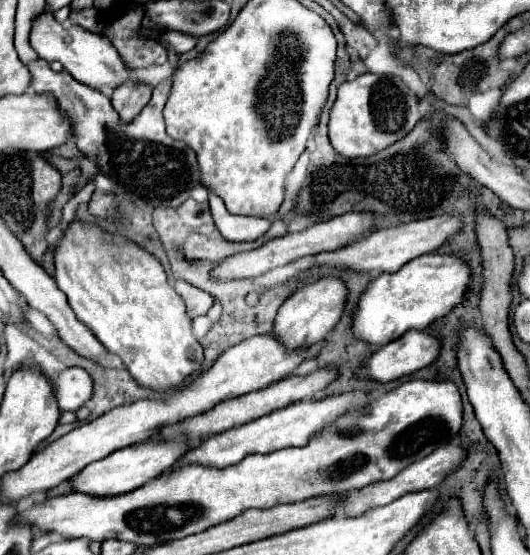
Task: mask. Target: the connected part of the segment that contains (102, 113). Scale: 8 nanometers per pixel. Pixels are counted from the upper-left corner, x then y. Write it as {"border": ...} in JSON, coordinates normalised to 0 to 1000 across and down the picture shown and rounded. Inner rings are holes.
{"border":[[[64,108],[53,115],[60,133],[60,162],[64,166],[98,166],[109,177],[109,187],[136,216],[136,249],[147,267],[174,288],[196,317],[204,317],[215,332],[215,346],[238,353],[257,350],[275,364],[287,364],[298,375],[336,371],[355,357],[355,346],[377,332],[374,321],[374,292],[370,277],[351,267],[351,259],[313,245],[309,231],[308,195],[315,182],[325,148],[321,141],[306,144],[287,166],[287,180],[260,205],[245,227],[230,227],[223,220],[223,205],[208,187],[208,177],[192,166],[143,148],[125,126],[98,130],[87,108]]]}

